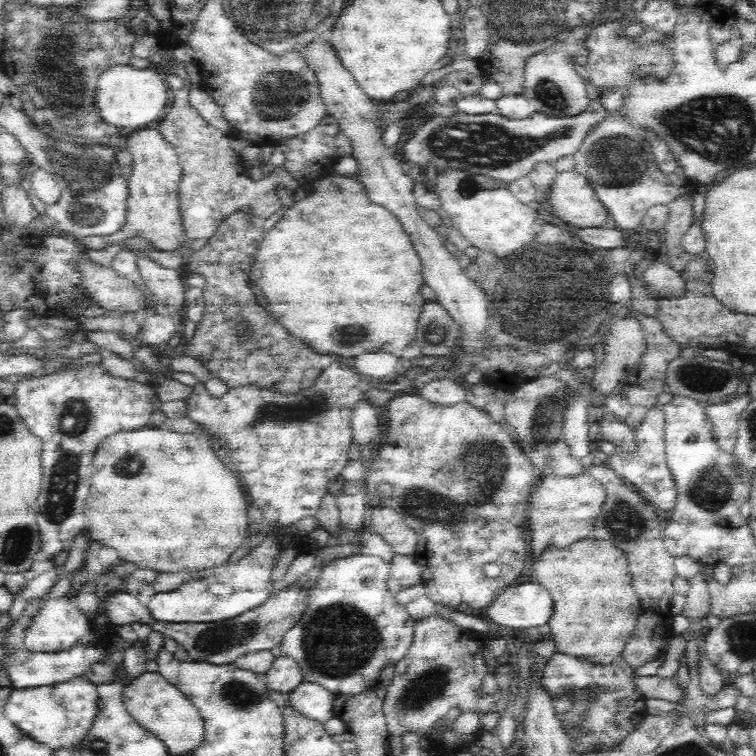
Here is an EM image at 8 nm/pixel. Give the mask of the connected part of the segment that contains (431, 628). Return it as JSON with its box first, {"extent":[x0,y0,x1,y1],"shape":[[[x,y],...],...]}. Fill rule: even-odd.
{"extent":[383,612,498,755],"shape":[[[435,612],[414,620],[412,629],[414,636],[411,648],[407,656],[396,664],[393,680],[386,684],[388,692],[383,699],[383,714],[388,728],[390,752],[393,755],[402,752],[404,733],[425,735],[451,709],[491,713],[493,704],[498,702],[495,694],[479,694],[488,672],[483,659],[483,640],[470,640],[468,630],[462,630],[454,622]]]}

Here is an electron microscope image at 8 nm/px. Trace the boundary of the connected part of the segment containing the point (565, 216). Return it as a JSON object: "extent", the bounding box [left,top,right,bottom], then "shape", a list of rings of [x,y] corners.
{"extent":[545,172,608,228],"shape":[[[557,172],[551,188],[545,193],[551,213],[576,228],[597,228],[608,224],[606,208],[596,197],[587,179],[578,172]]]}

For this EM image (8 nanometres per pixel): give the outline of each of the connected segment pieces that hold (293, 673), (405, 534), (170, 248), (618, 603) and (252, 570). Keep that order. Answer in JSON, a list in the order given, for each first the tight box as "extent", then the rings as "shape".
[{"extent":[264,655,304,694],"shape":[[[284,655],[275,658],[272,667],[264,676],[268,687],[282,694],[290,694],[296,686],[304,682],[299,665],[292,658]]]},{"extent":[366,508,416,556],"shape":[[[370,508],[366,531],[379,534],[396,555],[412,556],[416,550],[416,531],[412,530],[392,508]]]},{"extent":[80,127,189,260],"shape":[[[156,127],[144,132],[126,133],[127,148],[130,151],[133,167],[128,182],[129,196],[127,199],[127,216],[120,231],[111,236],[94,236],[80,239],[80,244],[90,250],[102,250],[114,240],[124,238],[145,238],[152,248],[162,252],[184,252],[185,260],[189,253],[189,240],[182,222],[179,206],[179,183],[181,171],[178,155],[174,148],[164,140]]]},{"extent":[534,534,640,666],"shape":[[[592,534],[584,540],[571,544],[568,548],[546,548],[535,562],[534,582],[543,586],[549,593],[554,604],[554,614],[548,620],[552,640],[556,651],[586,660],[597,666],[613,664],[622,655],[626,642],[637,623],[640,601],[630,583],[630,571],[626,563],[626,555],[612,541],[598,540]]]},{"extent":[147,534,288,622],"shape":[[[279,534],[264,537],[239,561],[214,568],[214,574],[208,580],[192,581],[173,591],[156,593],[147,603],[150,618],[158,622],[220,622],[260,606],[272,594],[270,570],[286,544],[288,538]]]}]

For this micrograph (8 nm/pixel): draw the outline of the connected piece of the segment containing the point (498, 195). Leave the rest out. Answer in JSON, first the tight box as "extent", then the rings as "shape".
{"extent":[434,170,538,259],"shape":[[[462,170],[442,172],[435,182],[434,193],[438,196],[440,208],[446,211],[470,247],[503,259],[534,241],[536,232],[532,226],[538,222],[536,206],[518,201],[506,183]]]}

